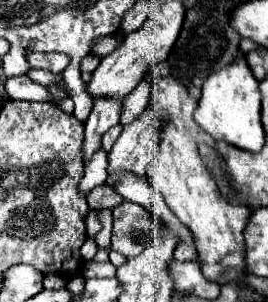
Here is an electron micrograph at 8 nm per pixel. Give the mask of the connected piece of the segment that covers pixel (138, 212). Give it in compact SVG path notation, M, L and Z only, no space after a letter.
M122 201L114 207L112 217L112 251L122 253L124 257L140 255L160 227L160 221L150 211L132 201Z

